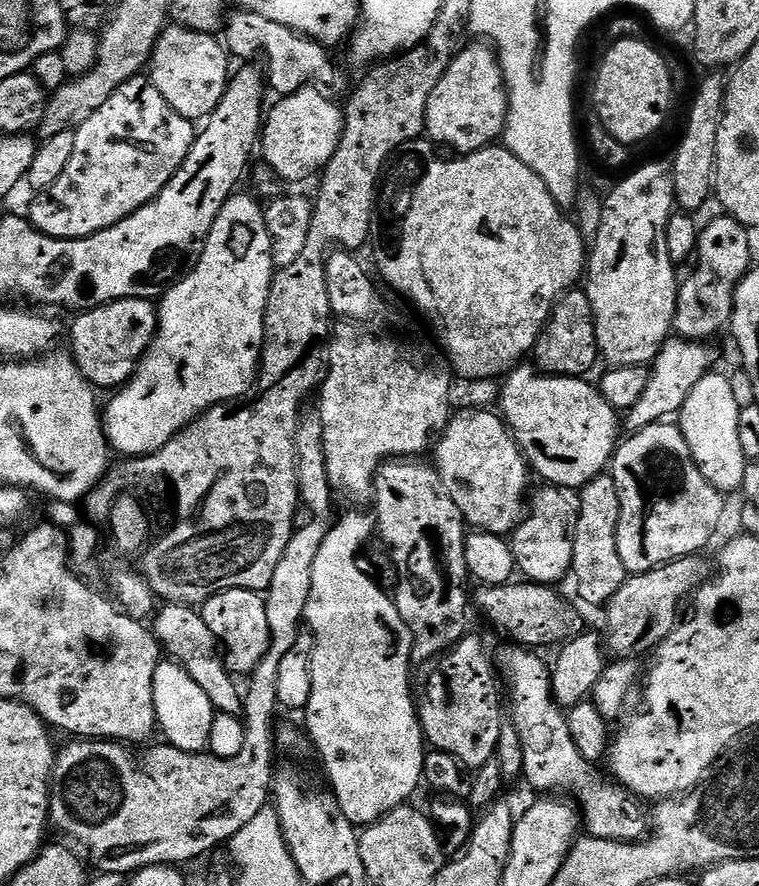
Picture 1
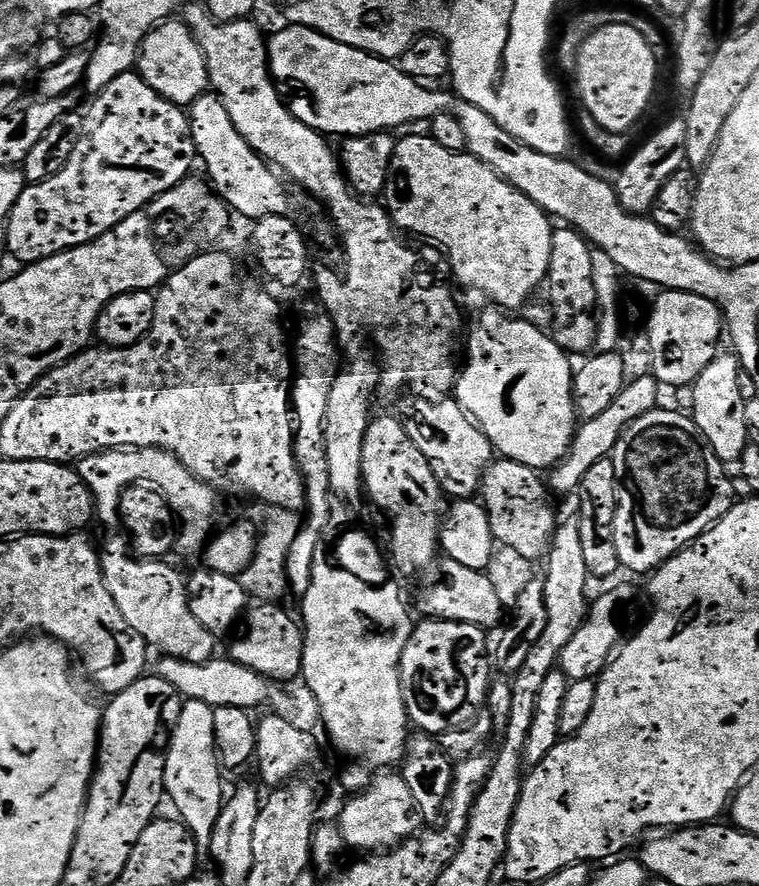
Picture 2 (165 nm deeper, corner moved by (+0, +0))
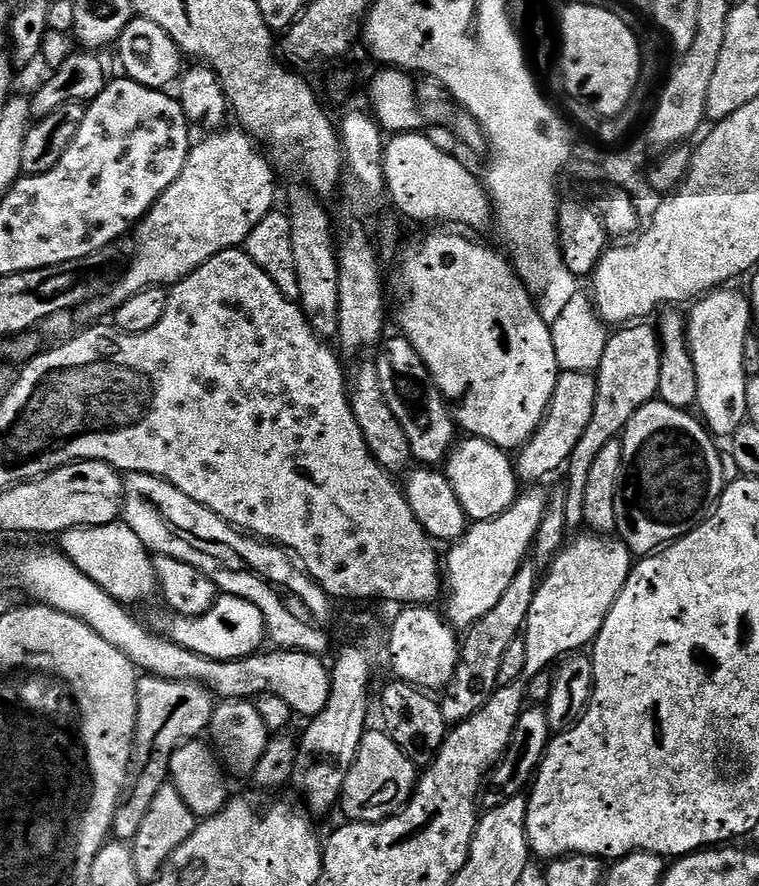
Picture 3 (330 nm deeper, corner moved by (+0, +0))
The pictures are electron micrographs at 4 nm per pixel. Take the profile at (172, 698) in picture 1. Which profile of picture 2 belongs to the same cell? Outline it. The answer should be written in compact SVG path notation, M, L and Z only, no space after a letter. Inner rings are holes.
M197 700L185 701L182 714L172 731L172 738L166 758L164 791L167 799L177 808L178 818L188 827L201 849L212 846L214 826L220 811L224 808L226 791L220 766L220 756L216 752L214 738L214 712L208 703Z

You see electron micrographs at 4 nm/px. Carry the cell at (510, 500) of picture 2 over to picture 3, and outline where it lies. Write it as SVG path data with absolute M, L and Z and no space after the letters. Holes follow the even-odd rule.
M478 436L461 439L448 453L446 475L450 486L454 486L454 494L458 494L458 502L462 502L462 510L472 522L498 518L504 511L510 510L518 497L518 477L513 457L505 449Z

